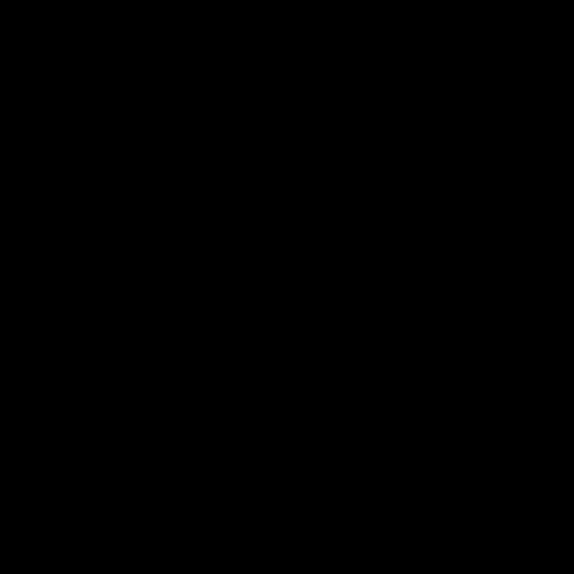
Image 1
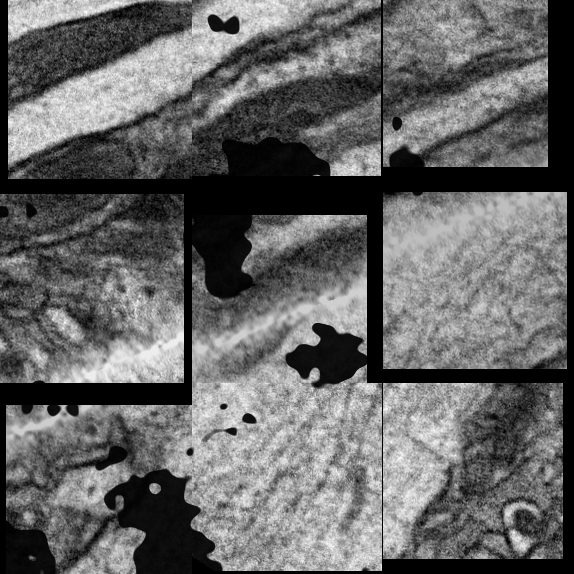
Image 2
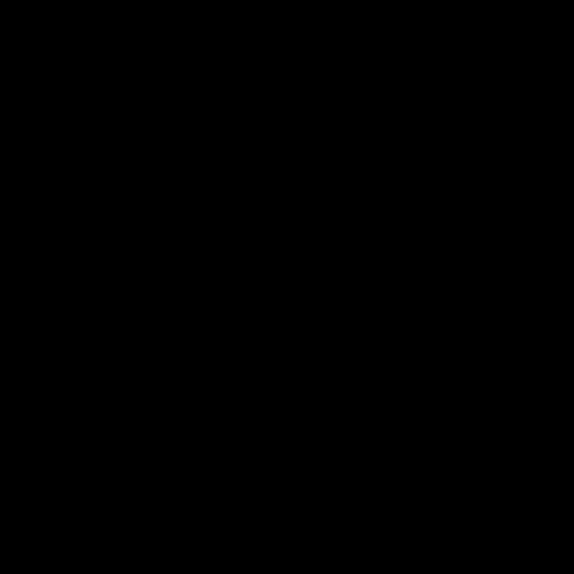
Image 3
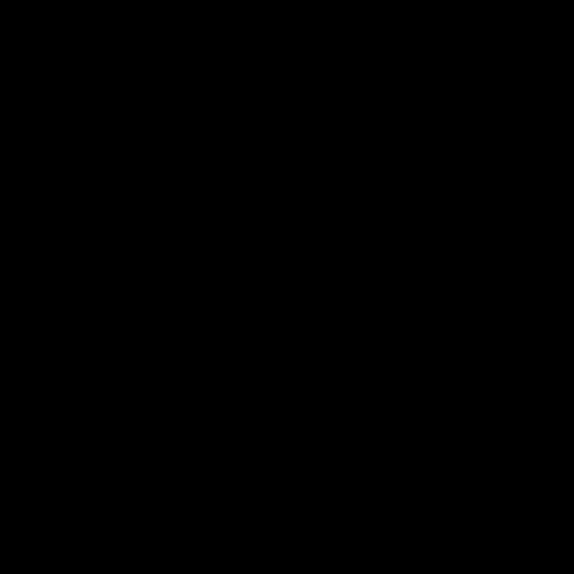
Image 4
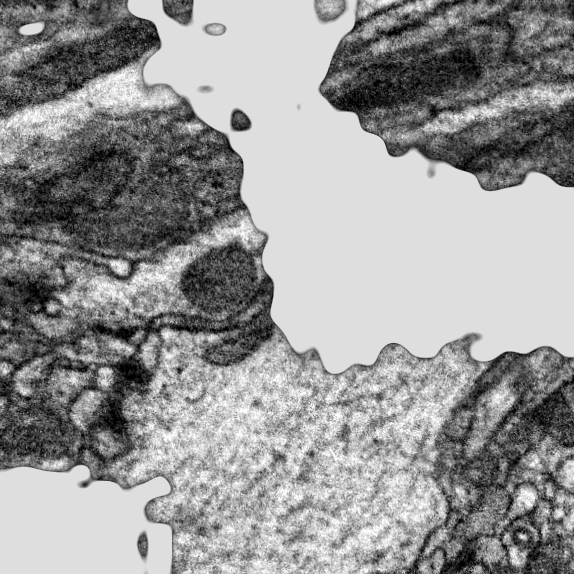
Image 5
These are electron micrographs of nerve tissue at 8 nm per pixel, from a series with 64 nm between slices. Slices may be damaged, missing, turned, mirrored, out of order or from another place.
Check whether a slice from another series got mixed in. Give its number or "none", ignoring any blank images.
none

